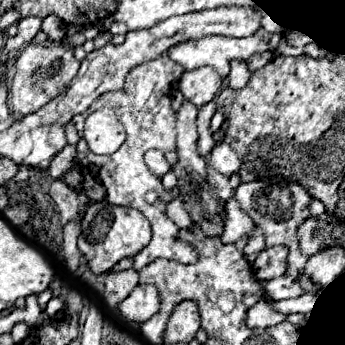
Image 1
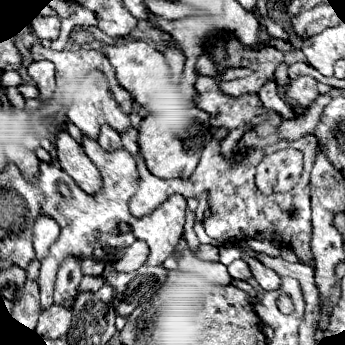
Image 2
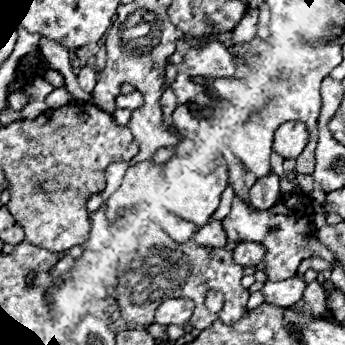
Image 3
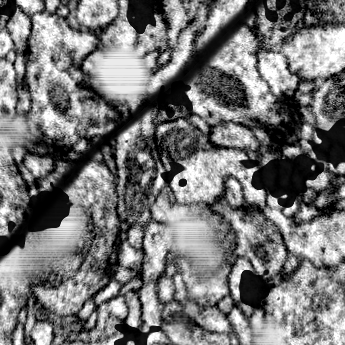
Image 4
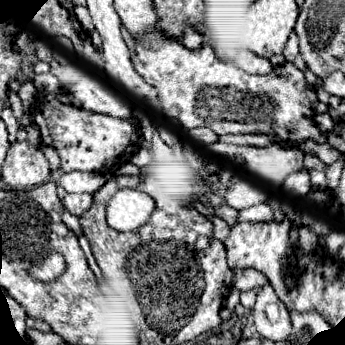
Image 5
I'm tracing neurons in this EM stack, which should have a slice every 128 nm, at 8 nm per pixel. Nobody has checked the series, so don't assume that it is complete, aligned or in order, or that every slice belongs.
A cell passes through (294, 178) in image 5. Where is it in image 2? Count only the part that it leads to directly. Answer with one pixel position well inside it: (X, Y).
(92, 102)

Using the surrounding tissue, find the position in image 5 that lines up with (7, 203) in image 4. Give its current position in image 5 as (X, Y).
(66, 260)

